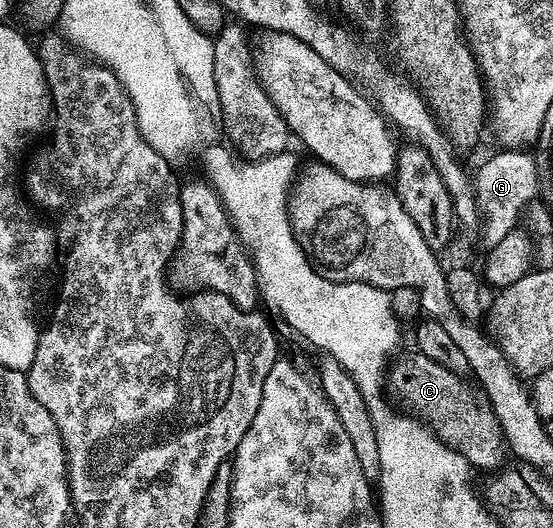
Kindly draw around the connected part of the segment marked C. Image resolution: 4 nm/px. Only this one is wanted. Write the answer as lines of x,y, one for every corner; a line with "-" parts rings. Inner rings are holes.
412,350
409,356
404,356
396,365
391,365
386,376
386,384
396,391
396,396
404,400
403,411
411,414
420,423
425,424
430,431
436,433
436,437
447,444
448,447
462,454
475,469
492,468
495,469
500,459
506,456
506,445
504,442
504,431
500,429
500,423
496,415
492,413
492,406
483,395
478,394
464,381
465,377
458,372
452,372
446,366
434,362
428,356
423,356
419,350

